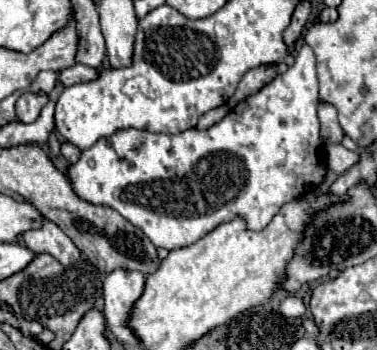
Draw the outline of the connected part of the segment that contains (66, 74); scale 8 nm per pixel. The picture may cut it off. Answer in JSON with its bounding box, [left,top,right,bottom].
[59,63,99,87]

